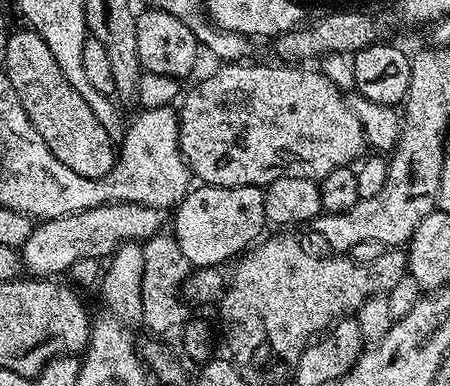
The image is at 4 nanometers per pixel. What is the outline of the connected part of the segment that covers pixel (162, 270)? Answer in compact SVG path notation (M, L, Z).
M158 233L150 240L144 241L142 254L145 270L142 278L141 324L155 334L178 331L191 316L190 307L182 299L177 300L177 287L180 289L186 283L193 269L185 254L181 253L174 235L165 233Z

